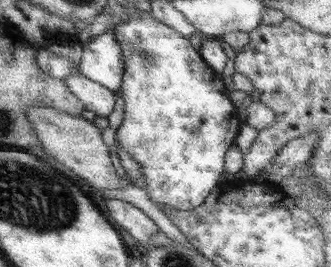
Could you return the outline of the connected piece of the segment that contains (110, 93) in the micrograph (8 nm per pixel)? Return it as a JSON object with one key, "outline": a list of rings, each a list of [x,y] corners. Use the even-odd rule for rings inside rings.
{"outline":[[[82,73],[70,75],[66,78],[66,84],[74,95],[83,102],[83,105],[93,111],[99,119],[108,118],[116,107],[116,100],[119,99],[117,91],[107,89],[99,83],[88,79]]]}

